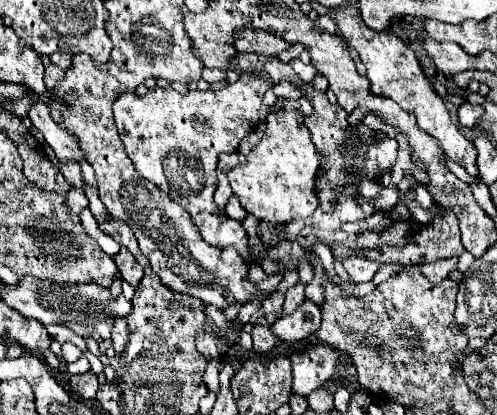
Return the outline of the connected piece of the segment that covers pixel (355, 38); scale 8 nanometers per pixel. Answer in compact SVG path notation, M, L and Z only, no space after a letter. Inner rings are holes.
M354 5L348 7L340 7L334 13L334 21L338 25L340 35L344 37L344 41L348 45L352 45L354 49L358 49L362 63L368 69L368 79L372 85L372 93L374 95L384 95L392 101L396 101L404 111L414 111L416 115L416 123L418 127L428 133L430 137L434 137L438 141L438 147L456 163L460 163L468 175L478 177L478 167L476 167L476 147L460 133L460 129L452 123L452 117L442 101L442 97L434 91L434 87L430 85L430 81L426 79L426 75L420 71L418 59L412 51L410 45L406 45L402 39L398 39L392 33L386 31L372 31L364 25L360 11Z

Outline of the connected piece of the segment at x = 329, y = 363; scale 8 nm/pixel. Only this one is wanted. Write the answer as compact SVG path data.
M314 345L302 353L294 353L292 355L292 371L294 371L292 391L306 397L310 391L334 379L338 365L340 365L340 359L336 349L326 345Z

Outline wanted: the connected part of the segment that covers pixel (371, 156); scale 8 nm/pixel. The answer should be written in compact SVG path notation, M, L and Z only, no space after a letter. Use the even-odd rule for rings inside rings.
M300 83L298 85L302 97L306 97L312 103L312 113L308 117L304 117L304 125L310 129L312 133L312 141L320 153L322 159L322 169L318 173L316 179L316 195L320 199L320 207L324 211L332 209L332 201L340 199L342 195L336 195L332 189L334 187L348 187L354 189L354 199L362 199L360 191L358 191L358 183L366 177L372 181L380 181L382 179L382 171L392 169L392 165L396 163L396 151L398 151L398 143L396 139L382 139L380 143L374 141L374 137L360 137L356 135L352 129L348 129L348 113L340 107L340 105L332 105L326 97L324 91L314 89L312 83Z

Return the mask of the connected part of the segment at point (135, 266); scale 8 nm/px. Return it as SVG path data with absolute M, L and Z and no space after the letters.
M122 247L122 249L118 251L118 255L114 257L114 261L116 261L118 269L120 269L122 279L128 281L128 283L136 289L138 283L140 283L140 279L144 277L144 269L142 269L140 263L134 259L134 255L132 255L126 247Z

